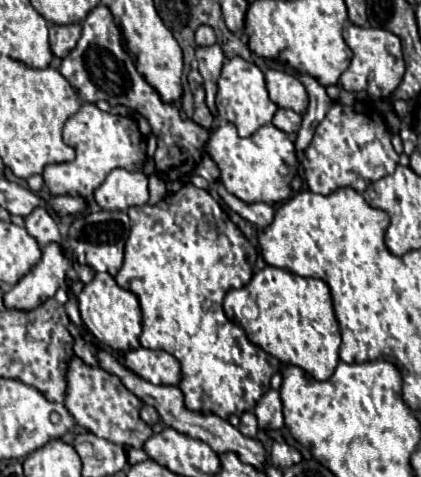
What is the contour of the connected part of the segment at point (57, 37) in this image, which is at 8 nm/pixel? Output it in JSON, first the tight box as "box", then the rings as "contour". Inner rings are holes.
{"box":[49,24,81,58],"contour":[[[49,24],[49,44],[55,56],[65,58],[65,54],[69,54],[69,50],[73,50],[73,46],[77,44],[77,38],[81,38],[79,24],[67,24],[67,26]]]}

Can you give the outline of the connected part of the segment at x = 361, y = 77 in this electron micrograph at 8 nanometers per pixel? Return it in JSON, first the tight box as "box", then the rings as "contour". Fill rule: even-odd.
{"box":[339,24,405,98],"contour":[[[347,24],[343,30],[343,38],[353,52],[349,68],[341,74],[339,84],[343,90],[359,92],[365,90],[375,98],[389,98],[405,74],[405,62],[401,52],[401,40],[383,28],[359,28],[355,24]]]}

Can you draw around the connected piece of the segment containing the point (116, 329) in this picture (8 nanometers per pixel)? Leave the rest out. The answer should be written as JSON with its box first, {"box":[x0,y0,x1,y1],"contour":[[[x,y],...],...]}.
{"box":[77,272,141,352],"contour":[[[107,272],[95,274],[93,282],[83,286],[83,290],[77,298],[78,308],[81,310],[81,318],[83,318],[85,326],[103,346],[109,346],[115,352],[131,352],[141,346],[139,344],[141,308],[139,308],[137,296],[133,292],[117,286],[113,276],[109,276]]]}

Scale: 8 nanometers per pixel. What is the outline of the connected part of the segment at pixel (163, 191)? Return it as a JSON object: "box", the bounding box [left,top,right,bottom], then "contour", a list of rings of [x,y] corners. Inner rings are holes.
{"box":[149,173,167,205],"contour":[[[157,173],[149,176],[149,205],[155,205],[157,202],[163,200],[167,195],[166,182],[159,178]]]}

